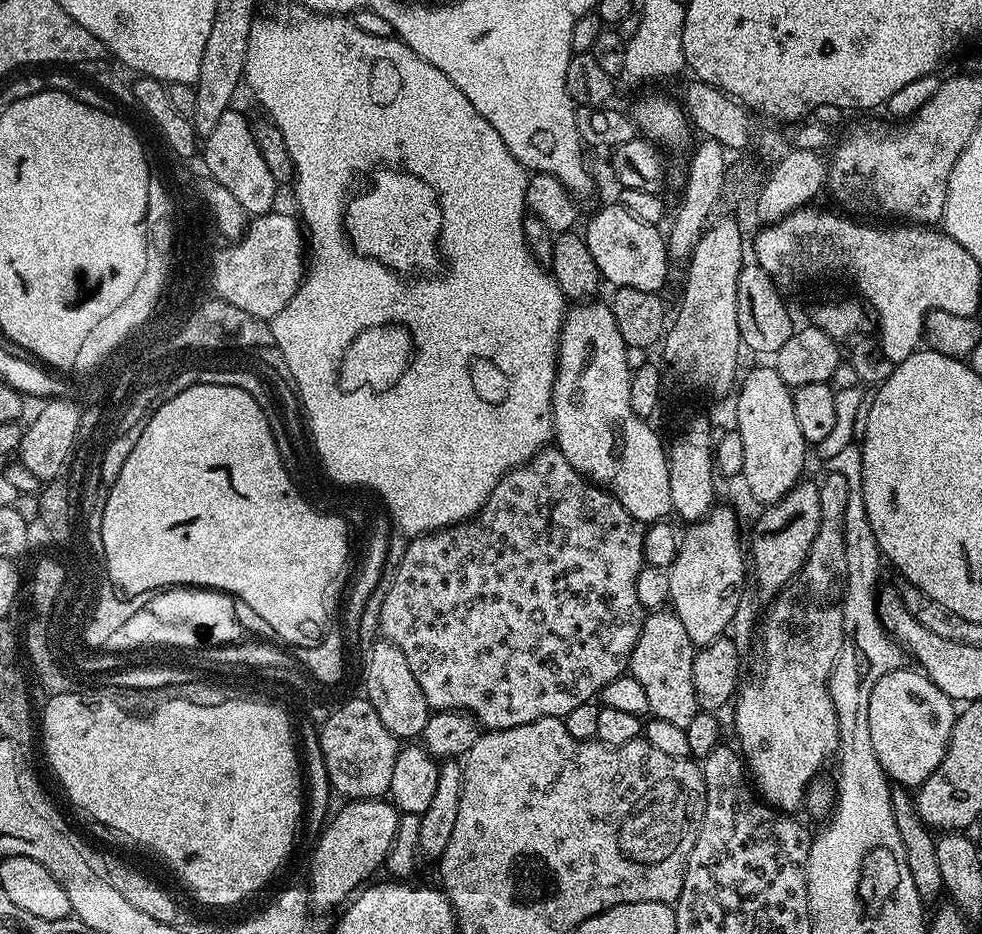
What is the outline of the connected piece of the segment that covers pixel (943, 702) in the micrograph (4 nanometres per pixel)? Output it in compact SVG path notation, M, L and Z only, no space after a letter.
M905 666L886 674L874 686L874 694L870 694L870 739L889 781L915 790L938 770L948 749L952 727L956 725L958 708L928 676L920 670L911 672L910 668Z

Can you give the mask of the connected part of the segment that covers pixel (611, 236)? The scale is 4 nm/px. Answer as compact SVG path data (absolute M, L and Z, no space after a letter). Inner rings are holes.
M612 202L605 208L600 208L588 220L588 229L582 232L586 246L590 246L590 254L594 262L598 262L598 270L605 281L612 283L613 289L629 288L630 290L650 290L660 292L668 280L668 242L665 233L657 225L642 222L642 218L634 218L630 210L626 210L618 202Z

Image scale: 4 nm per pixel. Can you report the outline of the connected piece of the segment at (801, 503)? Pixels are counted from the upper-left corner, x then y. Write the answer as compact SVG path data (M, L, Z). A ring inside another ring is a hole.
M798 483L776 504L769 504L763 509L764 517L752 532L750 572L756 575L757 590L767 598L775 598L796 578L810 554L810 546L814 543L822 519L819 490L819 483Z

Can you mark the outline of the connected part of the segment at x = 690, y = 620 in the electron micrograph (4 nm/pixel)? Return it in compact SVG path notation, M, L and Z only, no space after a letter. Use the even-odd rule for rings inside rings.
M716 506L707 517L693 523L689 532L682 536L676 559L667 569L668 596L672 599L671 611L681 620L692 643L703 646L725 635L740 608L740 595L744 592L744 572L746 576L746 548L740 545L740 524L732 508Z

